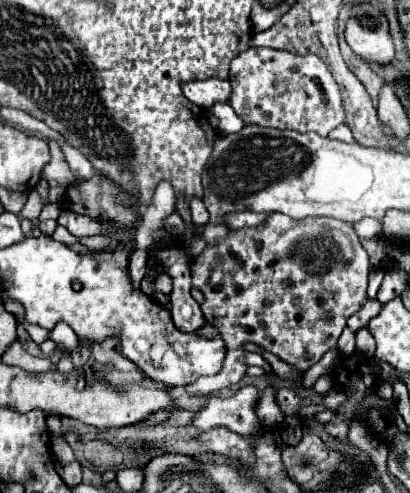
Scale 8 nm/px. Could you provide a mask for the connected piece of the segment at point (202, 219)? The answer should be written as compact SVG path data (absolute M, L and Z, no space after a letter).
M193 198L190 203L190 211L192 216L192 223L197 225L197 227L201 227L201 225L205 225L207 221L209 221L209 213L207 213L207 209L205 209L205 205L203 205L203 201L198 198Z

